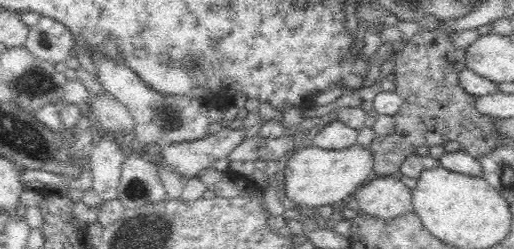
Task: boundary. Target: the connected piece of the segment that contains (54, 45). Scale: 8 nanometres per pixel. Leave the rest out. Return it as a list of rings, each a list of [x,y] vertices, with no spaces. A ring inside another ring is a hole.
[[[41,16],[34,26],[28,26],[23,48],[37,59],[56,64],[69,59],[74,43],[73,34],[62,23]]]

